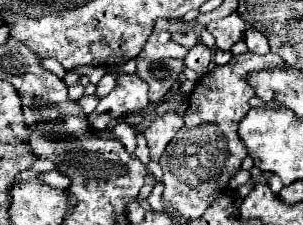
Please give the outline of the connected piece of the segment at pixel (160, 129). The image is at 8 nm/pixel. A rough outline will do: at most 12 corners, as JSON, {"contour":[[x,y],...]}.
{"contour":[[178,112],[156,116],[144,130],[150,158],[166,144],[184,126]]}

